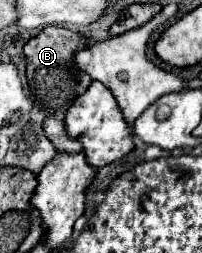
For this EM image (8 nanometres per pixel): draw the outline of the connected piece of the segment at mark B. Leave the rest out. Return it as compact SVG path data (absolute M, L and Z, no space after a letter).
M46 27L40 35L36 35L24 45L26 79L28 79L30 93L40 109L62 115L68 111L70 103L88 89L88 85L92 83L90 75L78 71L72 61L74 53L78 49L84 49L86 45L88 43L80 33L72 33L70 29L62 29L62 27Z

